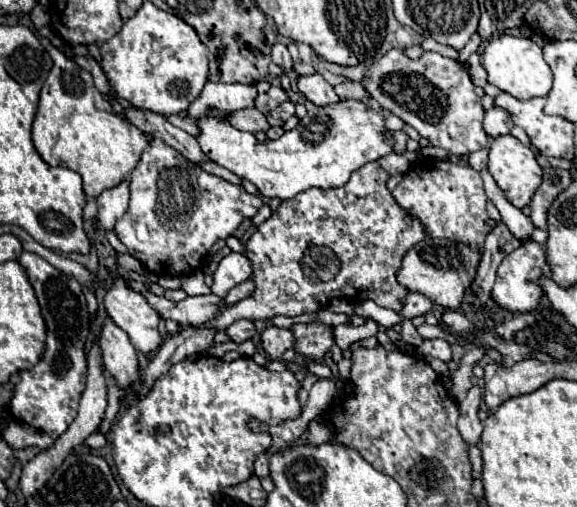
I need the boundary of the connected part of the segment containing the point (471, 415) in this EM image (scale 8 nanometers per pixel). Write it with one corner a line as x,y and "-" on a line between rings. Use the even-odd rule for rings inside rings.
474,385
466,399
460,401
460,419
458,419
458,431
462,439
468,445
478,445
480,443
480,433
482,433
482,421
478,419
478,405
480,405
480,387

